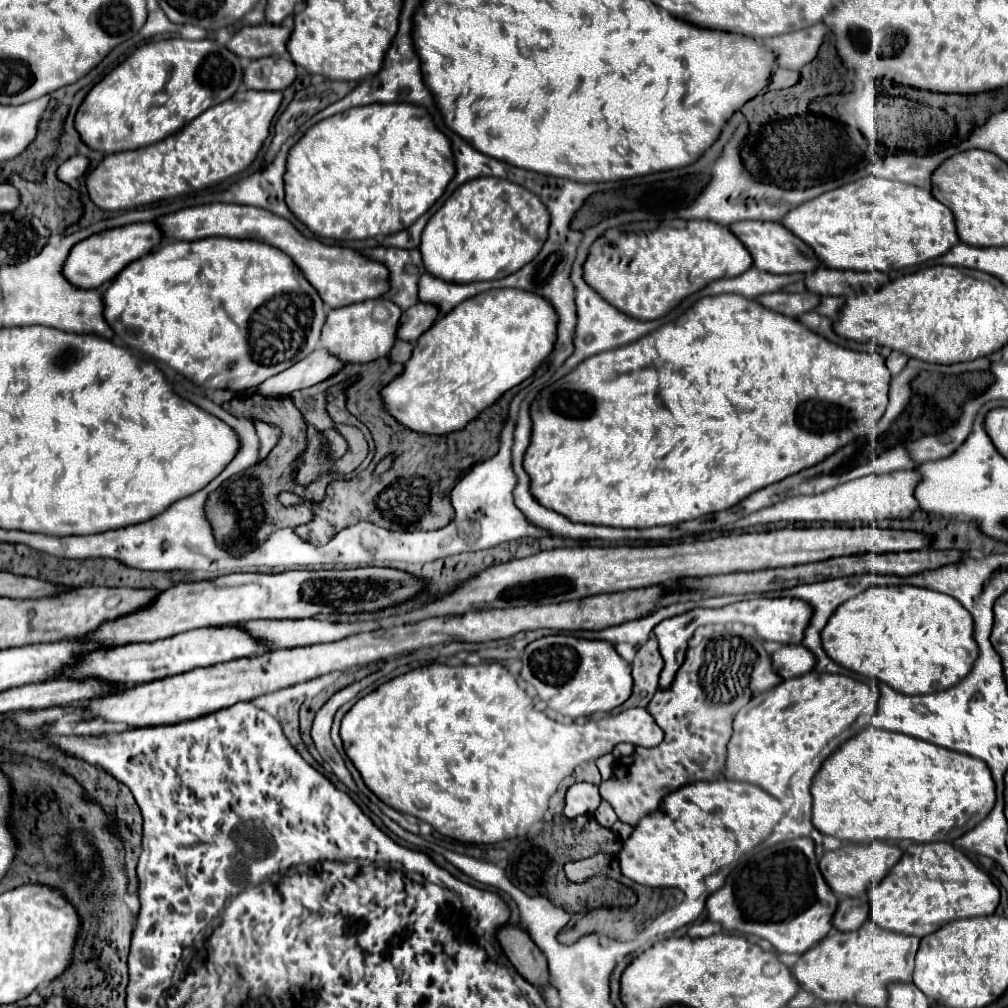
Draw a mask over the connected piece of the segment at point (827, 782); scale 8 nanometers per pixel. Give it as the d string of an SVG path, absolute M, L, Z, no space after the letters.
M869 725L845 741L837 751L833 751L813 777L813 825L823 835L853 843L871 843L877 839L951 843L953 839L973 829L973 825L983 821L995 805L995 783L987 769L989 767L981 759L957 751L947 751L903 733L881 731Z

